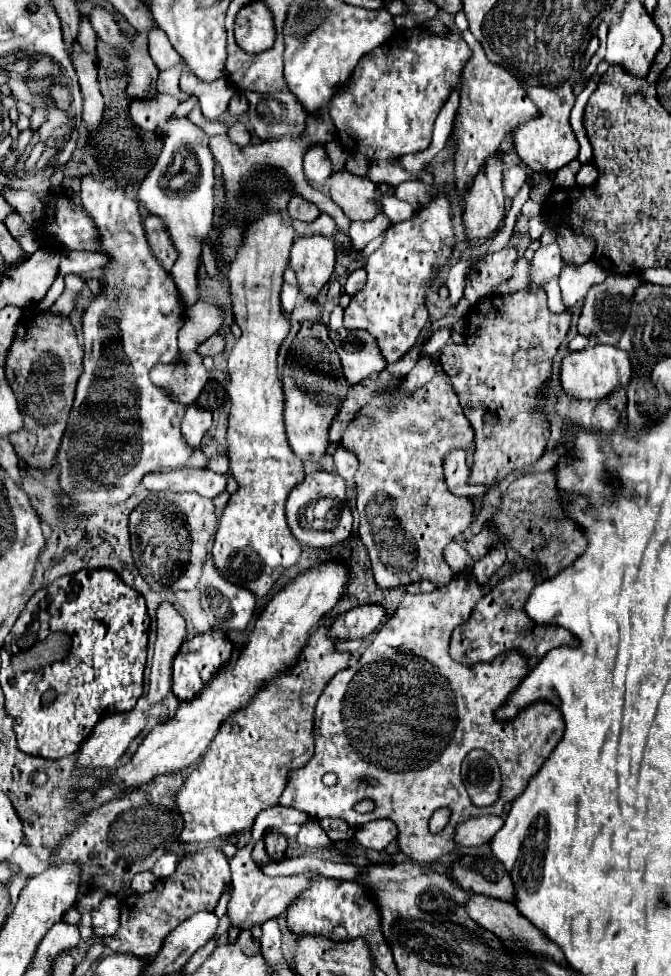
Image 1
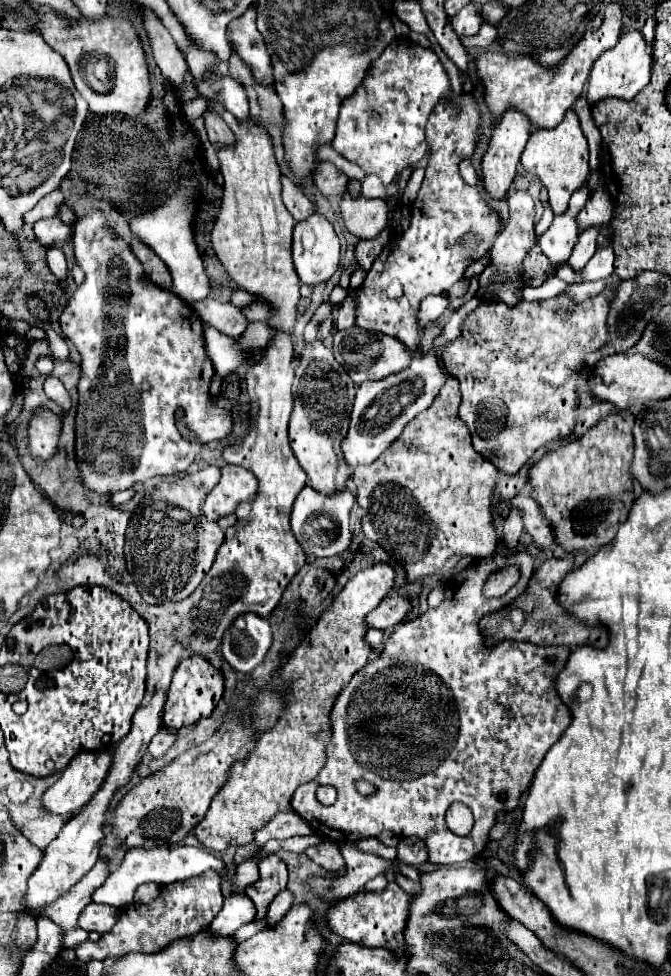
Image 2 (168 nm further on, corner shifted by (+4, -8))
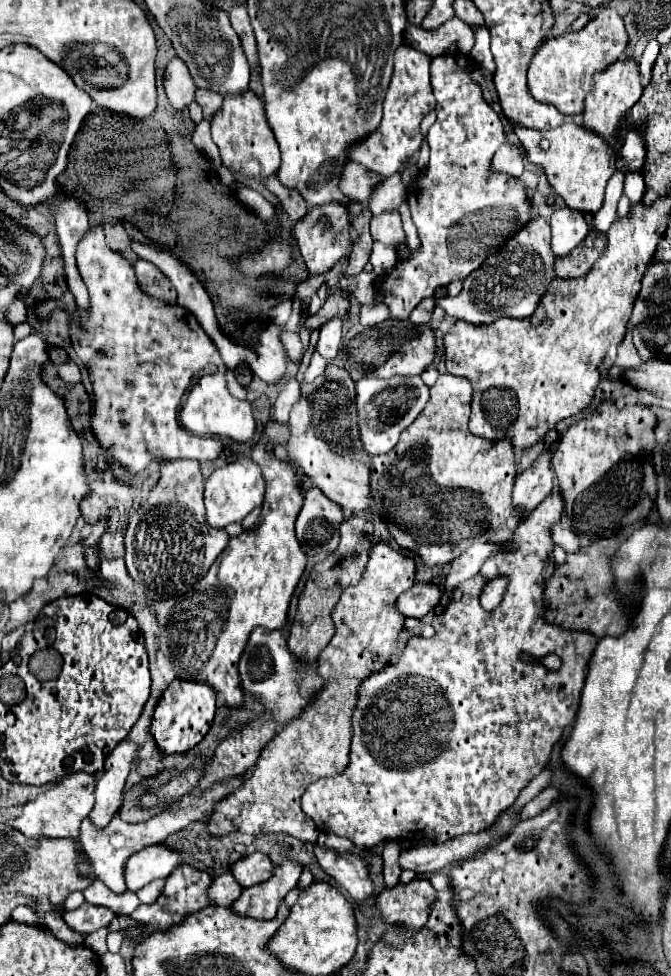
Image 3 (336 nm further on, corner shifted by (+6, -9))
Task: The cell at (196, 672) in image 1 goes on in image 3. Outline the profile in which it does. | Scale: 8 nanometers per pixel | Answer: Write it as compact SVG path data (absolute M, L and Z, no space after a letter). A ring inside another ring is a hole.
M176 679L168 685L160 703L156 705L156 711L154 711L154 717L150 723L150 733L162 753L166 753L166 755L186 753L204 739L204 735L208 733L208 729L212 725L214 711L216 711L216 693L212 691L210 685L206 685L202 681Z

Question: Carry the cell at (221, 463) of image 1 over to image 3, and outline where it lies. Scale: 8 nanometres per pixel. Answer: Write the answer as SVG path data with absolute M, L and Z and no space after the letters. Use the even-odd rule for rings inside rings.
M182 459L182 461L166 461L160 463L162 477L152 491L152 495L134 511L134 517L130 515L130 523L126 527L124 539L126 539L126 567L130 577L136 581L138 591L144 593L150 599L172 599L178 595L184 595L206 575L214 559L224 551L226 543L230 541L228 533L224 529L214 529L206 523L206 511L204 511L204 477L200 473L200 465L196 459Z

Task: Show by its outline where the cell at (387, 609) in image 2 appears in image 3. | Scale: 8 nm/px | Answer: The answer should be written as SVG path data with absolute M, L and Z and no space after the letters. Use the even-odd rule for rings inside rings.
M416 583L412 589L402 593L398 597L398 611L402 611L406 617L426 617L432 609L438 607L442 599L442 589L434 583Z

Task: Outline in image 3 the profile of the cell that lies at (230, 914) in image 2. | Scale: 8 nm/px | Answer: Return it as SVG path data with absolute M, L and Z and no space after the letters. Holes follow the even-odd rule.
M284 859L280 865L276 865L272 879L244 889L242 895L234 901L232 909L238 915L254 919L274 919L280 901L298 885L302 871L304 865L300 861Z

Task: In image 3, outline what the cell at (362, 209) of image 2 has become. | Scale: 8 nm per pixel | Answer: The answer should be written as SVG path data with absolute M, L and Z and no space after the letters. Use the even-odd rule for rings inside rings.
M398 211L392 213L382 213L382 215L374 215L372 223L370 223L370 233L376 241L388 245L388 247L398 247L406 243L406 233L402 227L402 219Z

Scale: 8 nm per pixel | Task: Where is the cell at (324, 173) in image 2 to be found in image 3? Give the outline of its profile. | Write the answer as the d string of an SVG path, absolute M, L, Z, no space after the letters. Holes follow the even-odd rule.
M350 161L344 167L342 179L340 179L340 189L352 203L366 203L370 199L374 187L378 187L382 181L384 181L382 177L372 175L372 171L368 171L360 163Z

